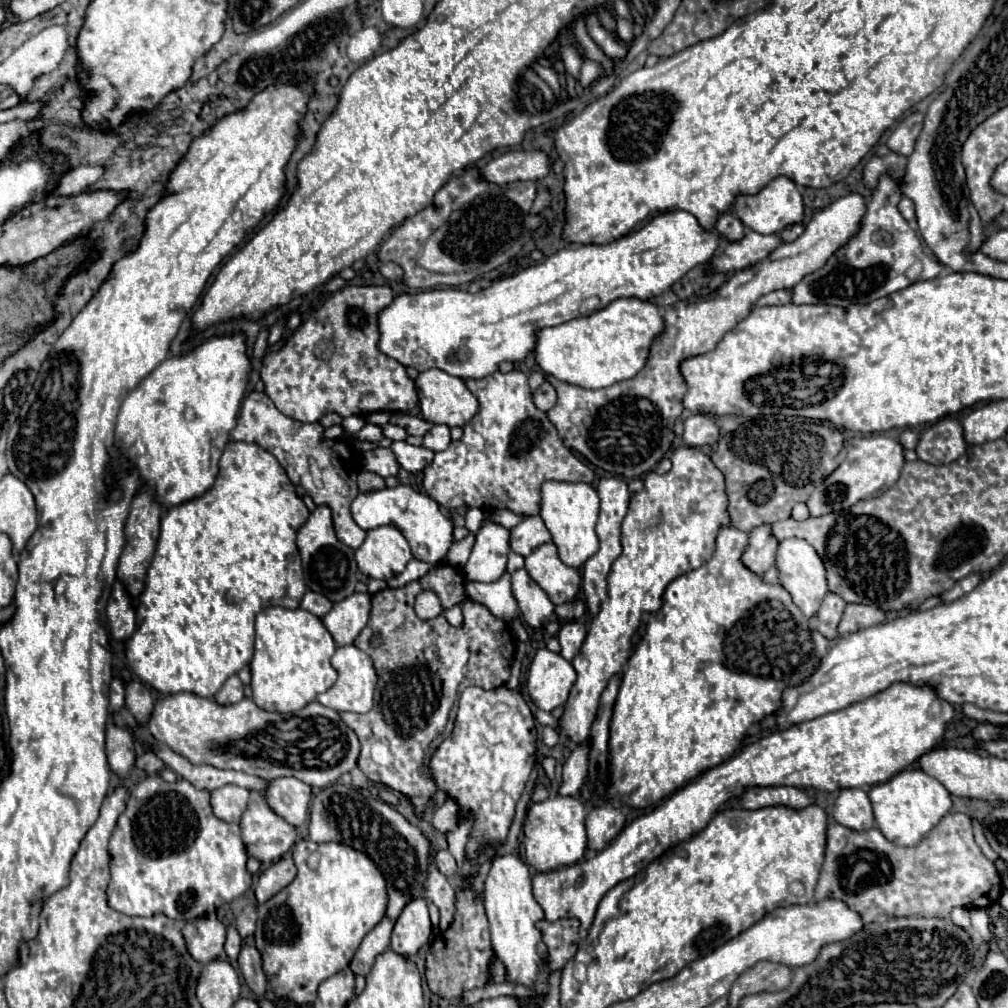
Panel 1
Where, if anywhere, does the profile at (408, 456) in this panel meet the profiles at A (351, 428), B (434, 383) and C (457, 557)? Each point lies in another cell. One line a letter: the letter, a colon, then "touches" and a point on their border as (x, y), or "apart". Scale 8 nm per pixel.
A: apart
B: apart
C: apart

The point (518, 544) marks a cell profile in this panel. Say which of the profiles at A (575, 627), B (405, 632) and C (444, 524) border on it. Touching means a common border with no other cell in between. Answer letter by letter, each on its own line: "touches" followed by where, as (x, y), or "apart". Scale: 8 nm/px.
A: apart
B: apart
C: apart

